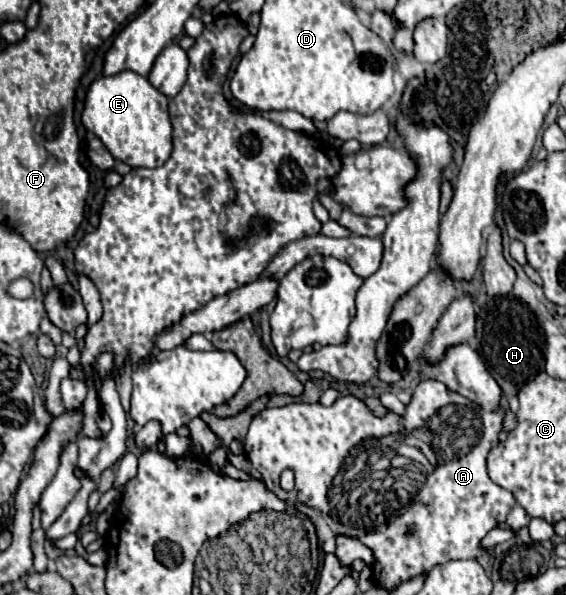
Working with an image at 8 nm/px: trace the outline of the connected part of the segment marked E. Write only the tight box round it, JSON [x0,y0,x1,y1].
[82,71,172,167]

